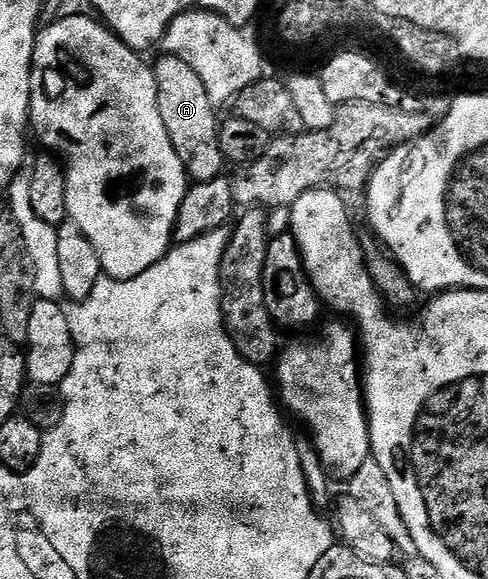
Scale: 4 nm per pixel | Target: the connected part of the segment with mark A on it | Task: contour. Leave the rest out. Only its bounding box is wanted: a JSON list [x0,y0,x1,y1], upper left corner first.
[153,53,225,183]

